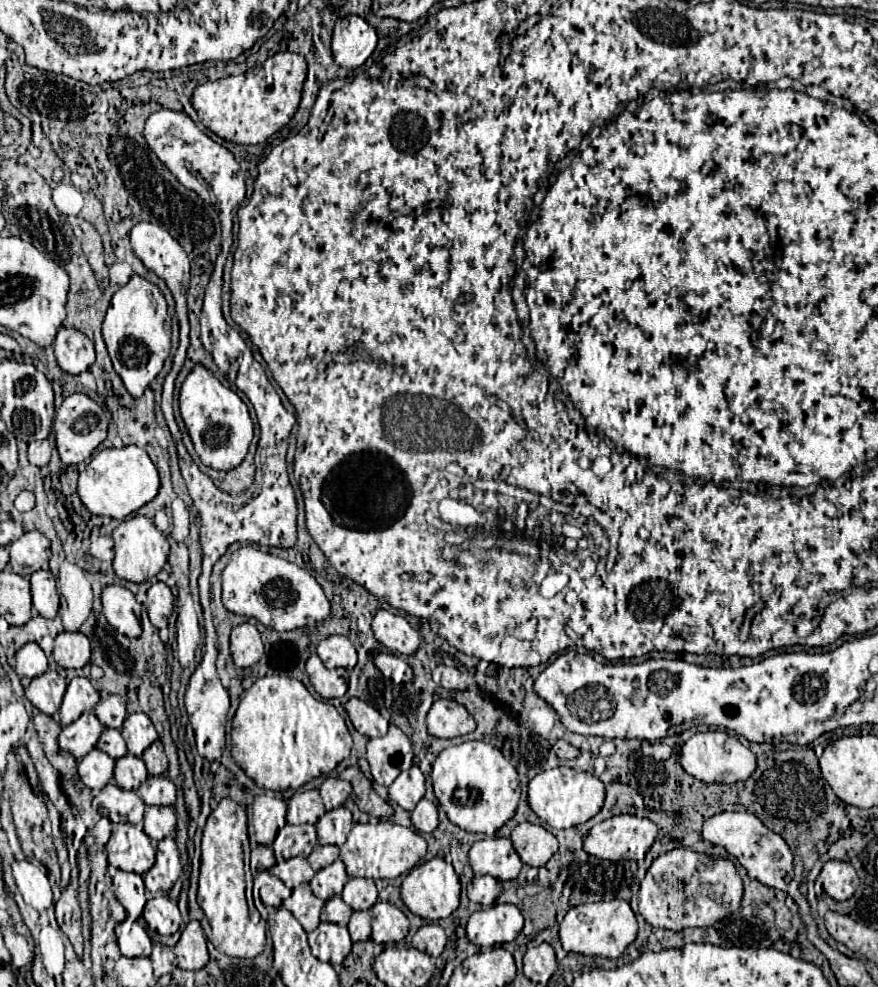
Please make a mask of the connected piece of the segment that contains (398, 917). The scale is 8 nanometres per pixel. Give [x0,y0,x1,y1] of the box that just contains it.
[371,901,409,943]

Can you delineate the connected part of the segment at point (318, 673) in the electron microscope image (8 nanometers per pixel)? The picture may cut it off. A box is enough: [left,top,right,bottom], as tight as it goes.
[307,655,347,699]

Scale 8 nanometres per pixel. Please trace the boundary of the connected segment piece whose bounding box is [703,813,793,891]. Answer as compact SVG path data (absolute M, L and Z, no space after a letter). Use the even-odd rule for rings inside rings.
M719 813L703 823L703 839L713 845L721 845L731 853L749 873L751 879L761 881L773 889L789 889L793 879L793 855L787 843L773 831L769 831L755 815L751 813Z

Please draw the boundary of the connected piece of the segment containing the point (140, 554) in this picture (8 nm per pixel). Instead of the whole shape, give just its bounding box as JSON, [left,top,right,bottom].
[113,517,169,583]

